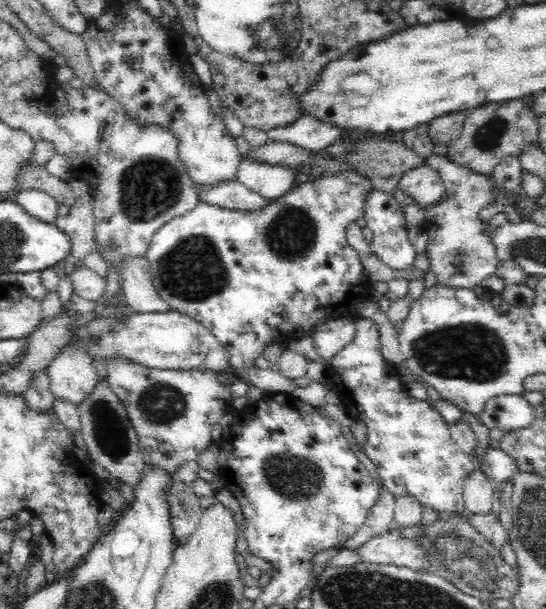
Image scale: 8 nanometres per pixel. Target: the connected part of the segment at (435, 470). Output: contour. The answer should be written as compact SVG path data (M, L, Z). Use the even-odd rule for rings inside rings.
M360 316L354 341L346 344L327 365L328 378L336 393L342 398L343 407L354 421L366 424L365 456L375 467L377 482L382 488L400 498L404 494L417 498L424 510L434 510L442 517L465 514L463 484L478 464L472 455L466 455L454 442L449 424L434 409L431 401L418 401L408 395L397 371L392 372L390 363L381 354L379 327L370 319Z

